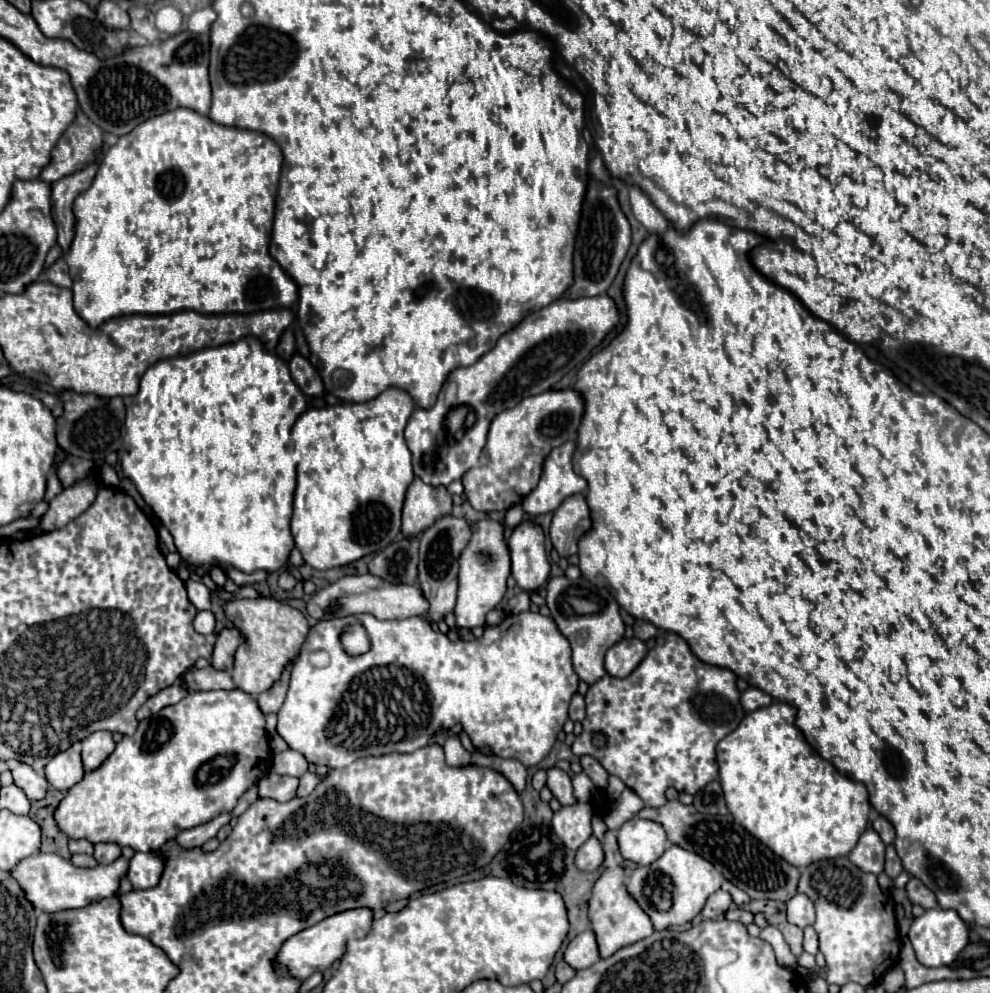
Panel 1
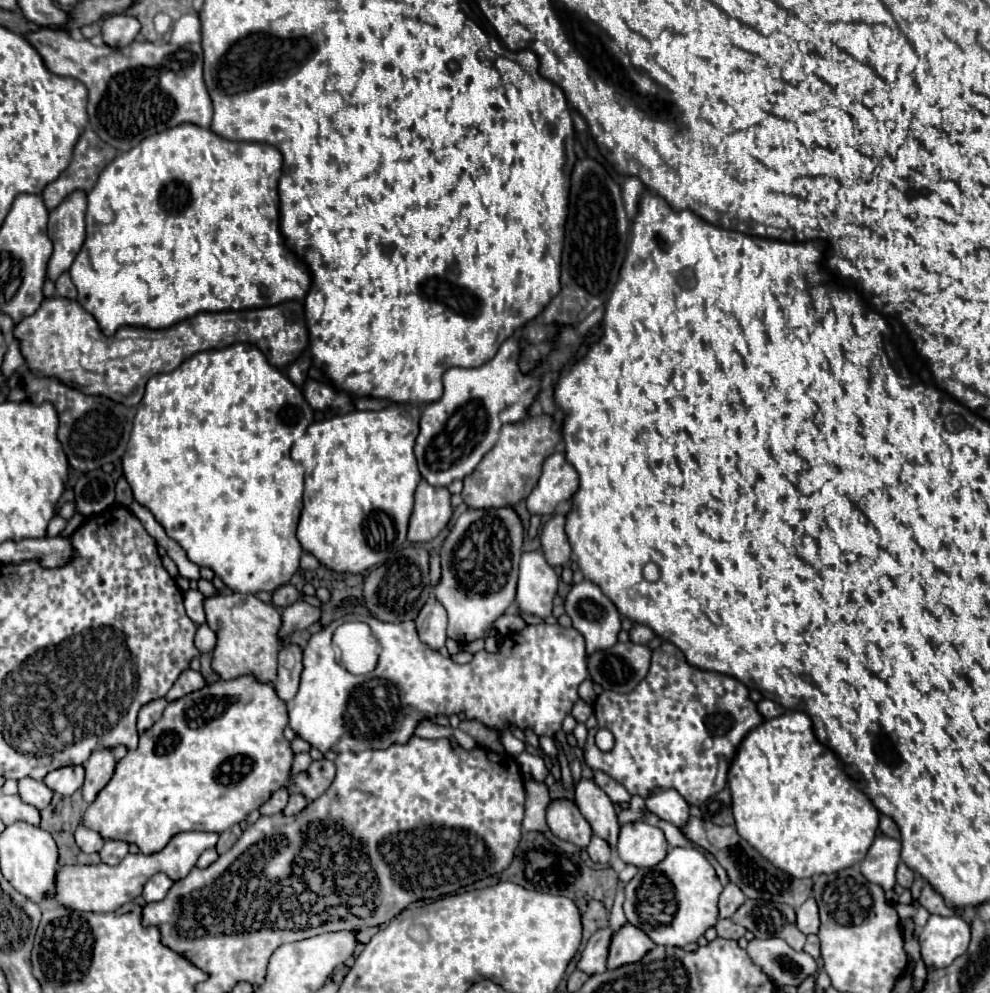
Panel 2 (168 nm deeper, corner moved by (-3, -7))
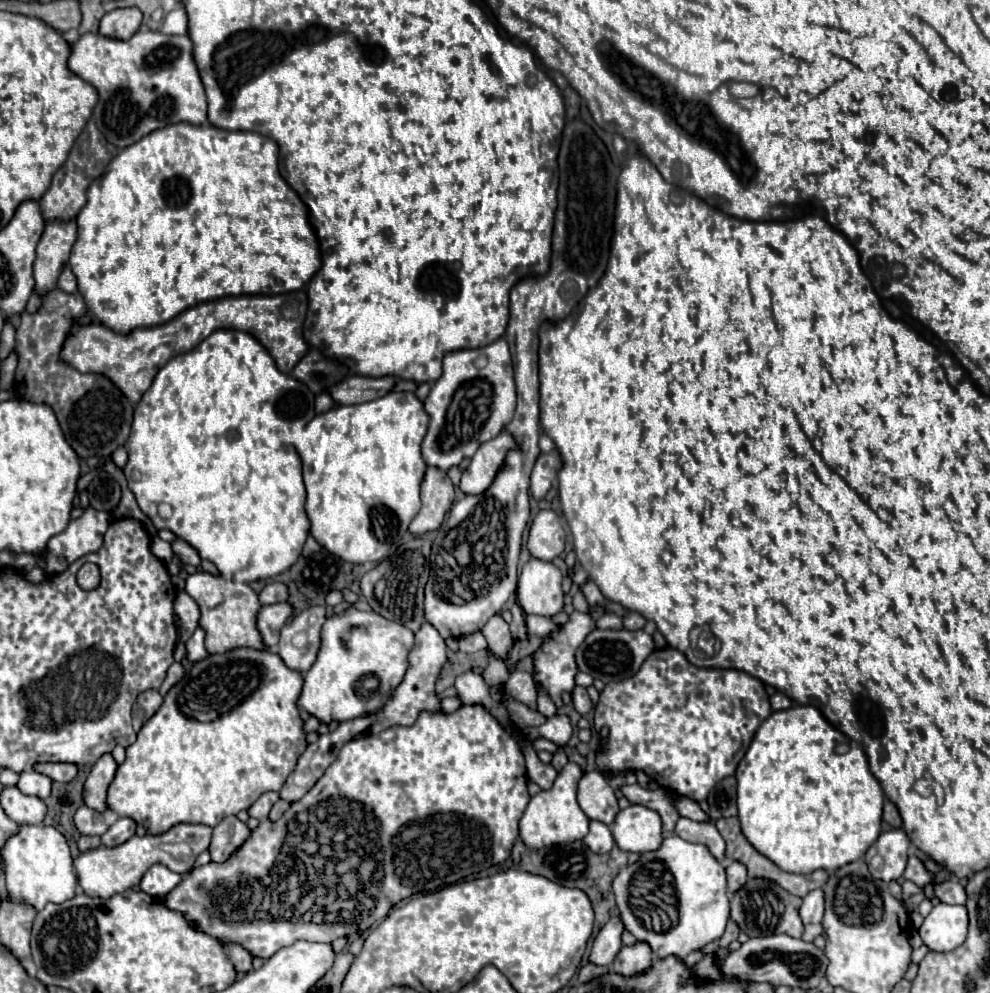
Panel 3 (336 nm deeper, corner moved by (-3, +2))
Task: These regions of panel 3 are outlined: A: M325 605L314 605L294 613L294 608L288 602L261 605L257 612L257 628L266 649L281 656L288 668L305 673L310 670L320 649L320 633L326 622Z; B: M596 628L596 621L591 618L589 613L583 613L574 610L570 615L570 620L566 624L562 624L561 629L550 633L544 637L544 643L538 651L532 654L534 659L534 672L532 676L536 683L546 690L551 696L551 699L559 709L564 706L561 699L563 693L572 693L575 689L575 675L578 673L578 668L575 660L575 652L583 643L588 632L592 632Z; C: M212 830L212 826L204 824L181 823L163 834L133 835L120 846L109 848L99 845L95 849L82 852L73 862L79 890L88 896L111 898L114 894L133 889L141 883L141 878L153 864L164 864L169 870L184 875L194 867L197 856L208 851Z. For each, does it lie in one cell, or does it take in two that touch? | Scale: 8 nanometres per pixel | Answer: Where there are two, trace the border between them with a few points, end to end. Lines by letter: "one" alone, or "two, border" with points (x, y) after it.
A: two, border (294, 613), (280, 628), (275, 651)
B: one
C: one

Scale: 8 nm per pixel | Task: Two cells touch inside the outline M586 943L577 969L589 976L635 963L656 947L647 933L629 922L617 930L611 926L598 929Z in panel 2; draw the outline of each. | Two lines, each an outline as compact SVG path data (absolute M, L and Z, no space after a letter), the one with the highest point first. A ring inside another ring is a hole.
M625 922L620 929L613 931L608 950L607 970L635 963L655 947L656 944L647 933Z
M608 926L598 929L591 935L581 953L581 958L577 961L577 969L589 976L608 971L606 964L613 931L614 929Z

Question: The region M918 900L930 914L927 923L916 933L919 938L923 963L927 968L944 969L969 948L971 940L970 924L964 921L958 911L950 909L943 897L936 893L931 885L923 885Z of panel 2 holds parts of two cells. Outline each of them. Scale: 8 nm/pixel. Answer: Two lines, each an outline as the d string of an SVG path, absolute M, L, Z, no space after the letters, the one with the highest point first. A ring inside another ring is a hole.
M924 884L921 889L920 897L918 902L927 910L929 914L951 916L957 914L958 911L950 909L943 897L936 893L931 885Z
M959 912L951 916L930 914L927 923L917 933L921 957L927 968L944 969L969 948L971 940L970 924L966 923Z

